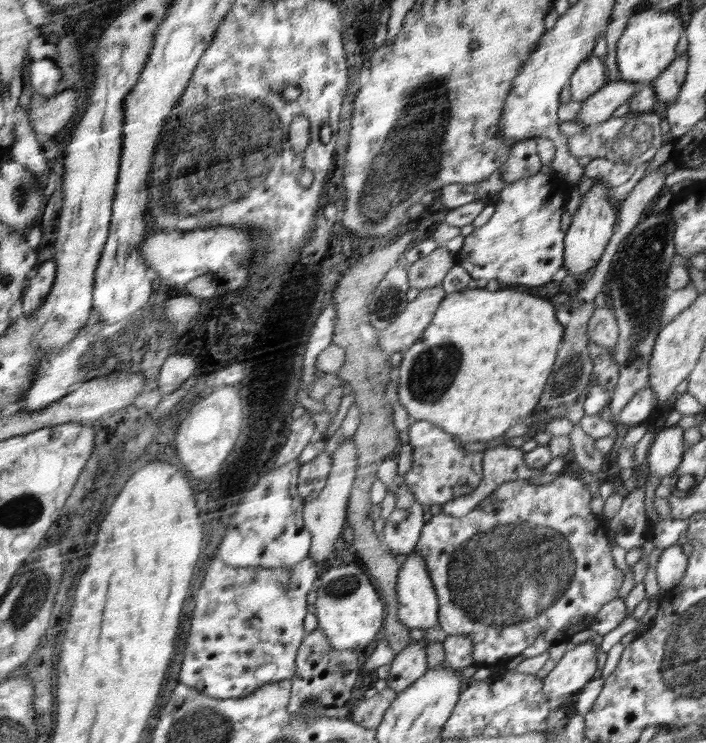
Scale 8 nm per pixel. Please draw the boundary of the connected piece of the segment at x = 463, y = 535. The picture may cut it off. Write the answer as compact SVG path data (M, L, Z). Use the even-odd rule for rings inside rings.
M560 474L549 478L549 481L542 485L531 484L528 479L511 480L498 486L490 496L487 496L465 516L449 516L443 511L432 516L431 520L422 528L420 541L416 543L415 549L421 553L425 560L430 580L432 580L437 594L440 628L448 635L466 635L472 639L474 663L471 670L479 669L481 665L488 666L492 678L502 678L508 672L507 665L510 659L528 648L538 638L540 632L544 632L542 634L544 640L551 644L556 641L567 641L588 629L590 618L594 622L597 612L606 603L618 598L618 588L624 580L624 574L612 562L610 542L598 538L598 534L602 534L604 530L606 530L606 524L590 512L590 494L582 484L582 477L572 478L572 474Z

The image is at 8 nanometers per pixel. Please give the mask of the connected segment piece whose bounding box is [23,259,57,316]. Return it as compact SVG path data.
M54 259L44 262L37 271L37 275L31 279L30 287L27 289L24 298L24 310L27 316L38 312L50 296L50 289L54 284L56 274Z

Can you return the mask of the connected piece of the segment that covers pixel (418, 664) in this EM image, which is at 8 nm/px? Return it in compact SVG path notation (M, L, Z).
M423 638L410 643L401 653L394 657L390 664L390 675L386 678L387 686L396 694L410 683L424 676L429 670L426 661L426 647L429 643Z

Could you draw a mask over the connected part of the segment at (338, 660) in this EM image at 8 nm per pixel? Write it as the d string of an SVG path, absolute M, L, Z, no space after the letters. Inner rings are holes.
M317 627L305 636L296 658L296 675L292 681L292 695L288 711L302 720L311 721L316 717L344 719L350 718L353 711L350 706L352 686L356 684L360 673L358 650L336 650L330 646L324 631Z

